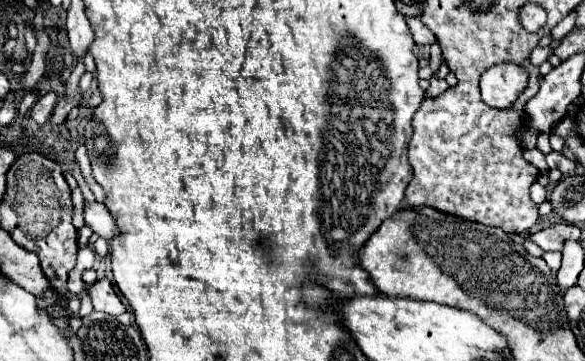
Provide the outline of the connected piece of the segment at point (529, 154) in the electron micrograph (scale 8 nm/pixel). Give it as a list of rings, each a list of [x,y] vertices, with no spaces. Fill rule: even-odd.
[[[525,149],[523,151],[523,159],[529,161],[529,163],[533,163],[541,173],[549,173],[547,163],[545,163],[545,157],[543,157],[543,153],[539,149]]]

